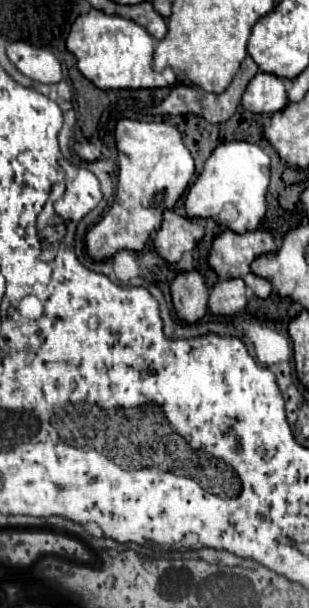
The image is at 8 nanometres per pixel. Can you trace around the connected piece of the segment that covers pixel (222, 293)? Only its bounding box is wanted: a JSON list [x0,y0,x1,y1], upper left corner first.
[208,278,246,316]

